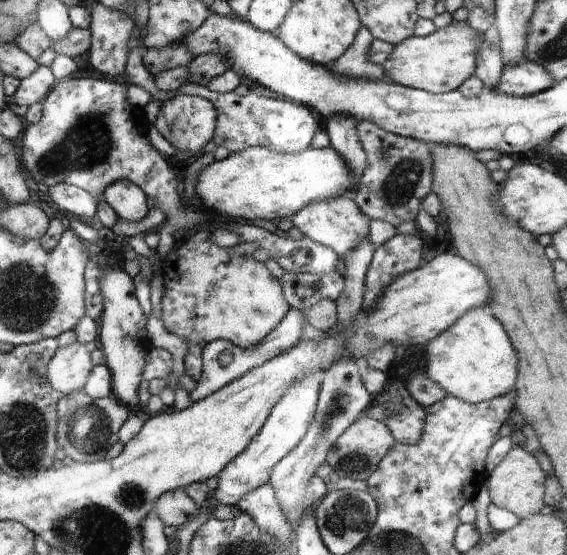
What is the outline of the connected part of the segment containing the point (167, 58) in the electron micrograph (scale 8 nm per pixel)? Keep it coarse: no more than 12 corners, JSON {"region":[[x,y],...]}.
{"region":[[182,41],[168,48],[144,48],[149,73],[187,67],[194,56]]}

